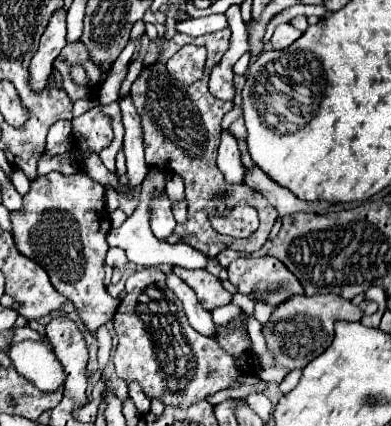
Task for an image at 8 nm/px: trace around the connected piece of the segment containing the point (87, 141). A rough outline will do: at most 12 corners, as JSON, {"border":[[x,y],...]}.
{"border":[[100,107],[72,119],[82,151],[100,153],[112,143],[112,121]]}

